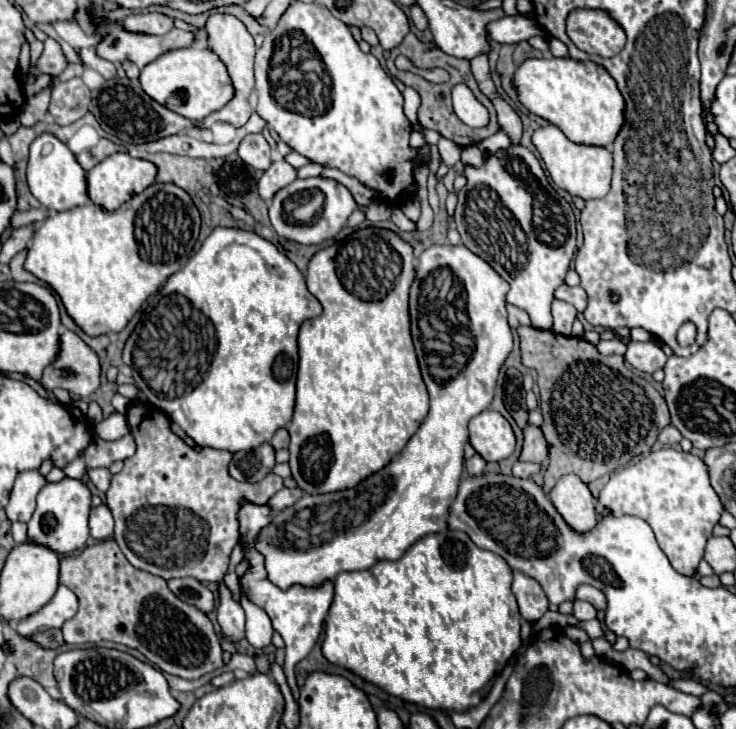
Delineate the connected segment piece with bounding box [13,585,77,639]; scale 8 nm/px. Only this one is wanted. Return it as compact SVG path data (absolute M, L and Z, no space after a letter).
M59 585L57 593L53 595L53 599L41 607L41 611L37 611L35 615L29 615L27 619L21 619L13 625L13 629L25 637L31 639L31 635L35 635L35 631L47 631L47 629L55 629L55 627L63 627L65 621L69 621L77 611L77 597L75 593L65 587Z

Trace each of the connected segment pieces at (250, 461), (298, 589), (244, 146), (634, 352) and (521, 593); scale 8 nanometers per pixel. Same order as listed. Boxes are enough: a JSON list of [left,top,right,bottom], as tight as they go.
[[229,443,275,483],[241,547,333,701],[239,133,271,171],[625,341,667,373],[513,571,549,621]]

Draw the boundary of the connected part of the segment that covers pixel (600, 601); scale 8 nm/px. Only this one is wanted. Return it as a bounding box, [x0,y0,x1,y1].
[575,585,605,609]

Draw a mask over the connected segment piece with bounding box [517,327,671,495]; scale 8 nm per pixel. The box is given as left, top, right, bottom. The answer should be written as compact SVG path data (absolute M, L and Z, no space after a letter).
M519 327L521 339L521 363L537 371L537 385L541 393L541 413L543 425L541 431L549 445L549 467L543 475L543 493L549 495L553 485L567 473L579 475L583 483L591 483L605 473L627 465L633 457L647 453L663 427L671 423L665 399L657 389L643 377L635 375L625 367L623 357L619 355L601 355L595 345L577 337L563 337L553 331L541 331L535 327Z

